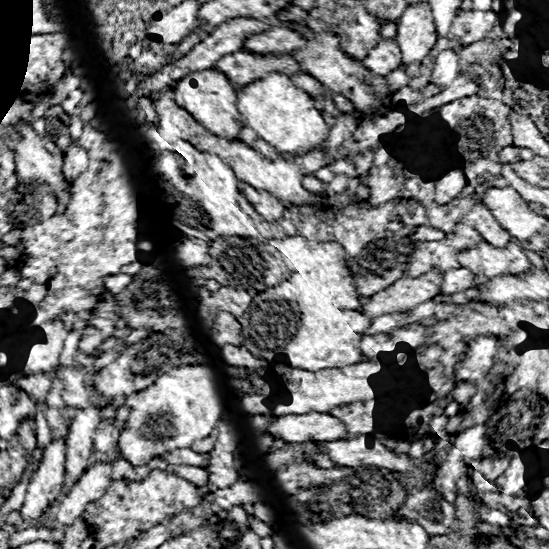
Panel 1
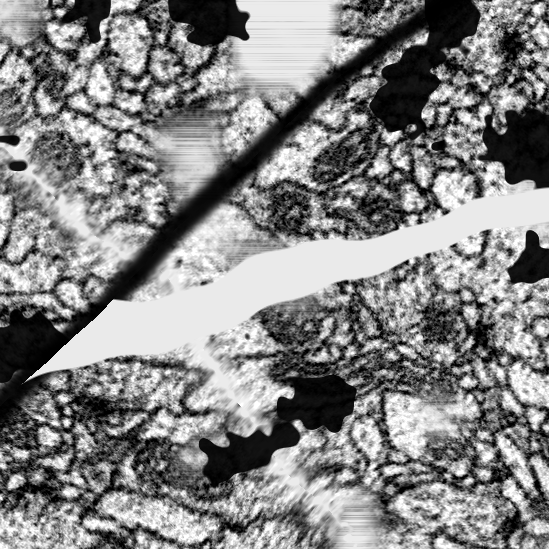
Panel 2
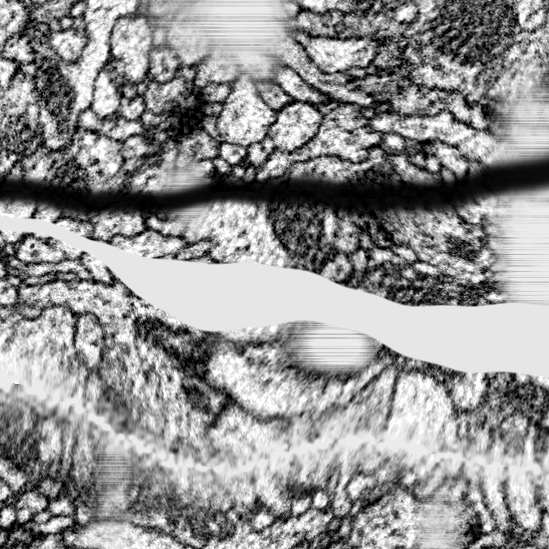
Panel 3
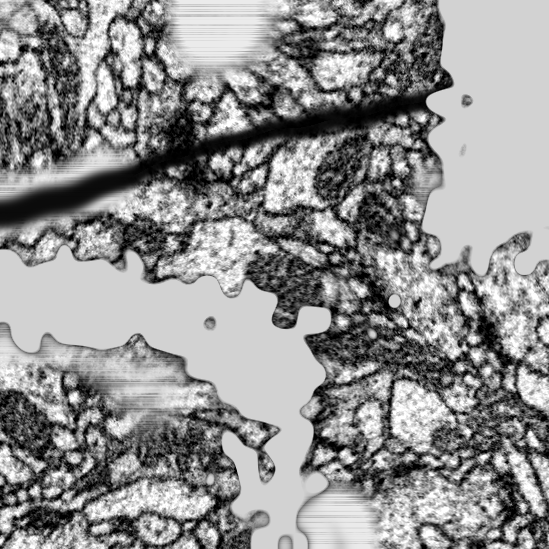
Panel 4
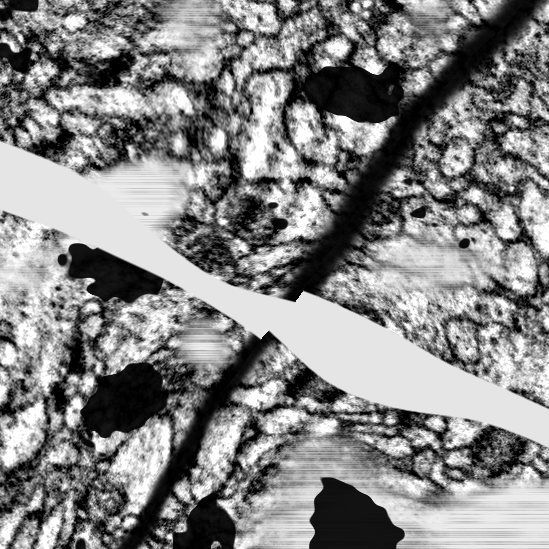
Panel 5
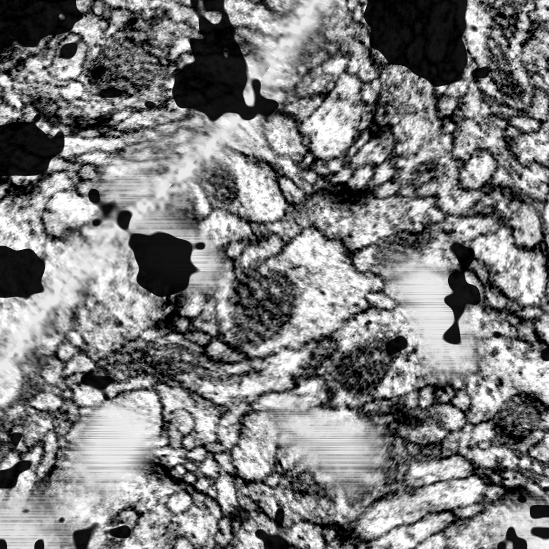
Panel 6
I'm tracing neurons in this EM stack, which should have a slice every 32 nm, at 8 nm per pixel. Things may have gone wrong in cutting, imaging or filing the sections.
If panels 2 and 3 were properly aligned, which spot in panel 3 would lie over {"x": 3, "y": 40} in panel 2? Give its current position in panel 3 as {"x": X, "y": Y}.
{"x": 10, "y": 57}

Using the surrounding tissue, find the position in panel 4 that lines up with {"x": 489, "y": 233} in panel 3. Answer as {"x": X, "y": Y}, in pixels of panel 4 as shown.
{"x": 462, "y": 288}

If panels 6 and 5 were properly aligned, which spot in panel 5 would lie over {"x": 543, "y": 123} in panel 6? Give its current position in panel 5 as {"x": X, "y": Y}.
{"x": 527, "y": 118}

